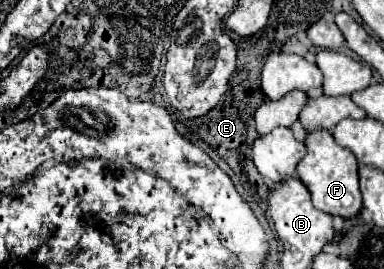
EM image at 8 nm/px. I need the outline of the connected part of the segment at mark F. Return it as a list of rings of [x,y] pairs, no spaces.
[[[327,130],[307,134],[305,146],[307,154],[297,164],[297,176],[311,192],[313,206],[317,206],[317,210],[323,210],[331,216],[341,216],[345,220],[355,218],[363,208],[359,192],[359,164],[355,156],[347,148],[337,146],[331,132]]]

